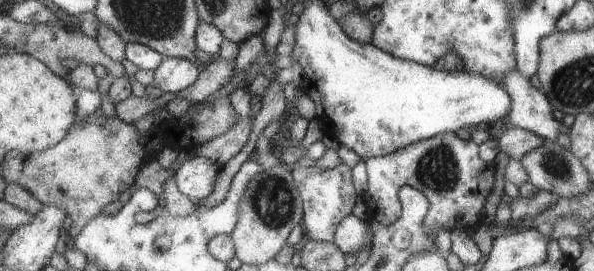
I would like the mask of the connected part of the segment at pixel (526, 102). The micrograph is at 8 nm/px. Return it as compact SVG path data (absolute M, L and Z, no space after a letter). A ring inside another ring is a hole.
M517 69L507 71L504 87L512 97L512 109L506 118L511 126L534 132L542 139L556 141L559 135L569 135L569 127L553 116L549 99L531 84L530 78Z

